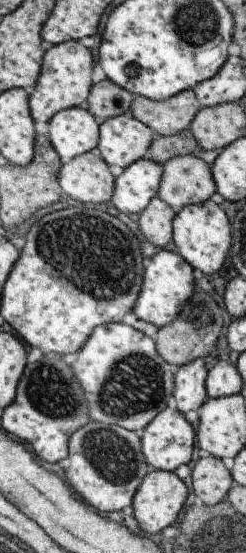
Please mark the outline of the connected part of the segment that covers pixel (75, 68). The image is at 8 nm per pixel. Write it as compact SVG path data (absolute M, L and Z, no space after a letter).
M79 40L66 41L46 47L42 72L35 86L29 91L29 108L34 122L48 122L61 110L79 107L90 96L93 85L95 56Z

